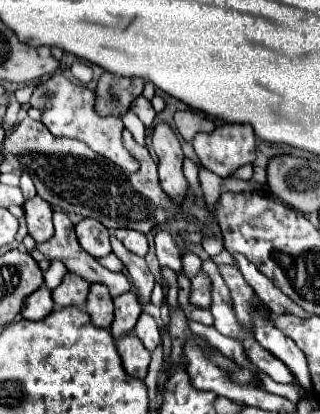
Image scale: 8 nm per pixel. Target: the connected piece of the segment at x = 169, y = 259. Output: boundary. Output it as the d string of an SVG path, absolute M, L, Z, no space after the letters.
M160 229L154 243L156 243L156 257L160 265L170 267L172 271L182 271L182 261L180 261L176 239L169 232Z

